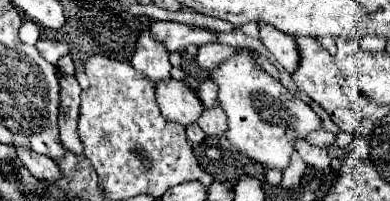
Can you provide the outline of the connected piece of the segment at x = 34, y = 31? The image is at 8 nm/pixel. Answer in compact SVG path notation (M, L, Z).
M25 22L19 28L19 40L23 40L23 44L35 44L39 38L39 26L35 22Z

